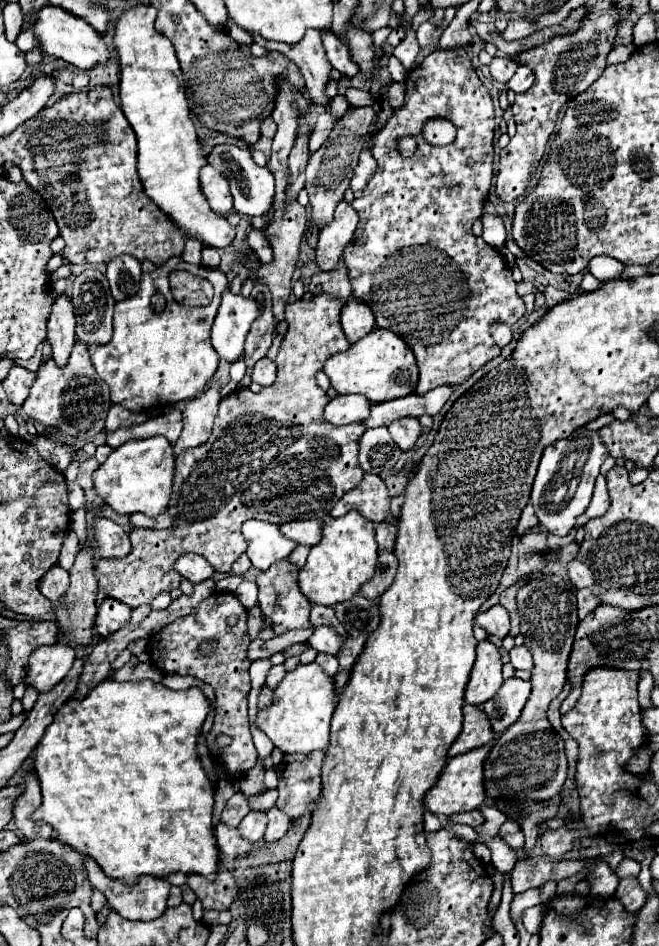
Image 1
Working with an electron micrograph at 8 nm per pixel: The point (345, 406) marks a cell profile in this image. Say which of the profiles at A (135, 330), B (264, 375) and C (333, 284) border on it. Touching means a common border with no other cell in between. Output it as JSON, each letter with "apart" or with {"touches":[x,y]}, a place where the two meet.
{"A":"apart","B":"apart","C":"apart"}

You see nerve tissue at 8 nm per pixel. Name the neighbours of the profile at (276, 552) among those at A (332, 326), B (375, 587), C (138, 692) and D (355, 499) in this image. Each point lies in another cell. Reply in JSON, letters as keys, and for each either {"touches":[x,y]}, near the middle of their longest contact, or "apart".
{"A":{"touches":[255,519]},"B":"apart","C":"apart","D":"apart"}

